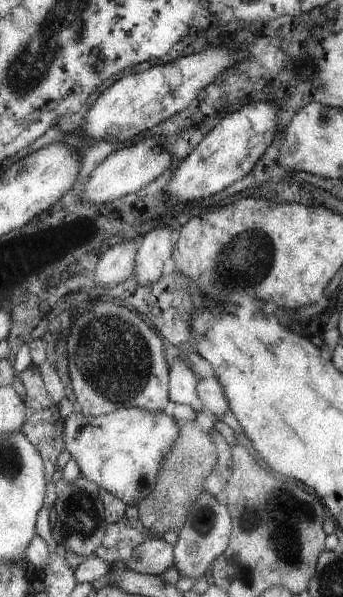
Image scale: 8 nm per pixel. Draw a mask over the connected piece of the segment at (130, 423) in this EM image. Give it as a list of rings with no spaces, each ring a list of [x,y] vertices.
[[[120,408],[91,418],[77,409],[66,419],[64,441],[83,476],[119,497],[125,505],[138,507],[157,486],[161,463],[177,442],[180,427],[169,410],[153,413],[140,408]]]

